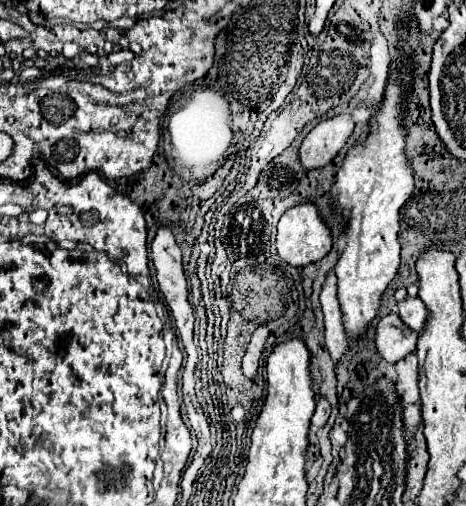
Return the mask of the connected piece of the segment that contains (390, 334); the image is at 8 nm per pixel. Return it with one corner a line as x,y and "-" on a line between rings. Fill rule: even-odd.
396,312
384,316
376,326
376,348
386,362
398,362
416,350
416,332

